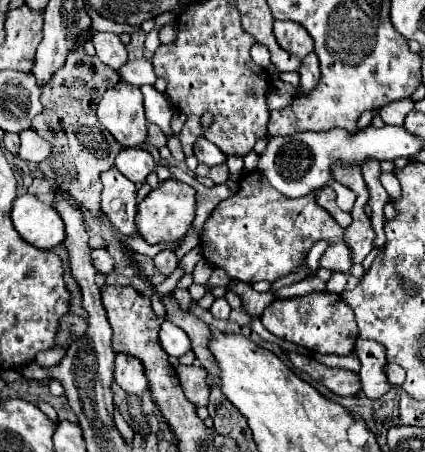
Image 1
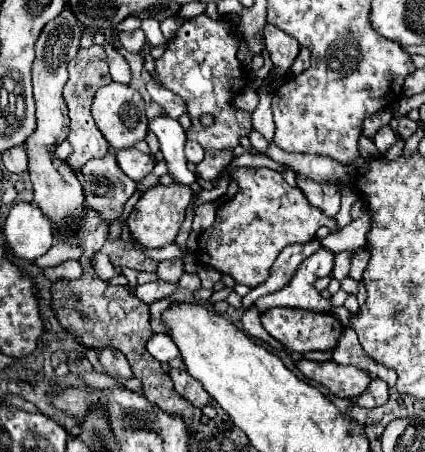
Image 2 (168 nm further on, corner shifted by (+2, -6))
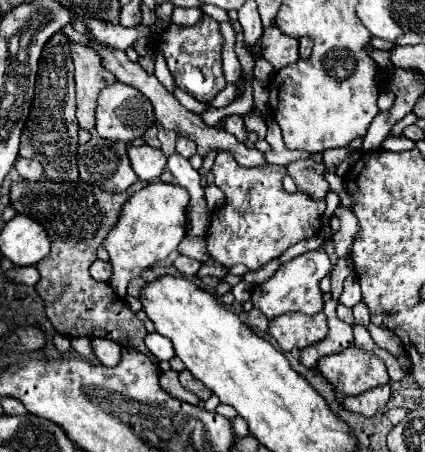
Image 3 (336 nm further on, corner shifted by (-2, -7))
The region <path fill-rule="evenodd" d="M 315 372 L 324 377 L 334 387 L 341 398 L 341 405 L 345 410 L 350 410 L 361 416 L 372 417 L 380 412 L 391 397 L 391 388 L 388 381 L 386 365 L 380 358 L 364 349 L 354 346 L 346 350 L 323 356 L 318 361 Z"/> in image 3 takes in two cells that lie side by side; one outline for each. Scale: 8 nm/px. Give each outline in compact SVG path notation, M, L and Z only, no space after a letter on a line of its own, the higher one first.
M354 346L320 358L315 372L324 377L340 397L356 396L390 381L380 358Z
M390 384L375 386L356 396L345 396L341 398L341 405L345 410L350 410L361 416L372 417L380 412L391 397Z

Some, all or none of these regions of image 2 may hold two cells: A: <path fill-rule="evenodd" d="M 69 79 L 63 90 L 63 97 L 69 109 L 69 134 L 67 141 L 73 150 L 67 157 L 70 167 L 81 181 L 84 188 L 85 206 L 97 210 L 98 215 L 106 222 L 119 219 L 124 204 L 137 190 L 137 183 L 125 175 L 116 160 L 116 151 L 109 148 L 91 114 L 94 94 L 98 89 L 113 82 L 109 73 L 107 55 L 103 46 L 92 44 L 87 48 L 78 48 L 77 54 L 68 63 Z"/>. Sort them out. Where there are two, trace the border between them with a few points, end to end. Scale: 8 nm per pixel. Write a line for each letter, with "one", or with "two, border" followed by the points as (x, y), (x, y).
A: two, border (110, 149), (98, 157), (90, 158), (78, 172)

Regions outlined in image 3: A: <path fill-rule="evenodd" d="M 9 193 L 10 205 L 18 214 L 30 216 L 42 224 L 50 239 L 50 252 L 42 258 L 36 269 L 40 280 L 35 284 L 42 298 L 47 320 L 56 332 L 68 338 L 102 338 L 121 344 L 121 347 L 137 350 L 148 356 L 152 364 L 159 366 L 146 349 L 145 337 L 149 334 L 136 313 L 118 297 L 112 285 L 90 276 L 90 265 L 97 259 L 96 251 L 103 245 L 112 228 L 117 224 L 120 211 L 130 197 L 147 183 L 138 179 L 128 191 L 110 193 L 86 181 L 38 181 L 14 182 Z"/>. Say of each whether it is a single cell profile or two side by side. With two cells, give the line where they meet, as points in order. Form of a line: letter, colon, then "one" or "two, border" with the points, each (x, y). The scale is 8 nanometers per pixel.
A: one

